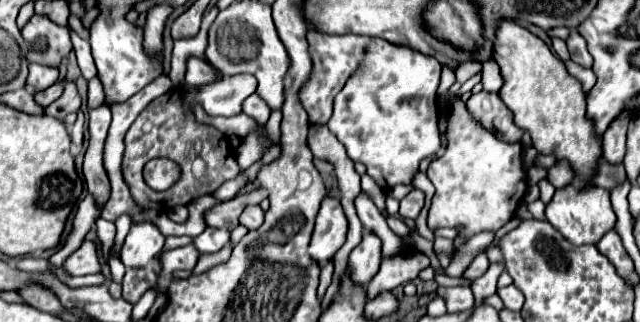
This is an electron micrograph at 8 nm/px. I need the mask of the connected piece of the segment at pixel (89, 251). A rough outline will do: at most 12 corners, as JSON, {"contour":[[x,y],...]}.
{"contour":[[85,239],[63,269],[67,275],[99,273],[101,263],[93,241]]}

